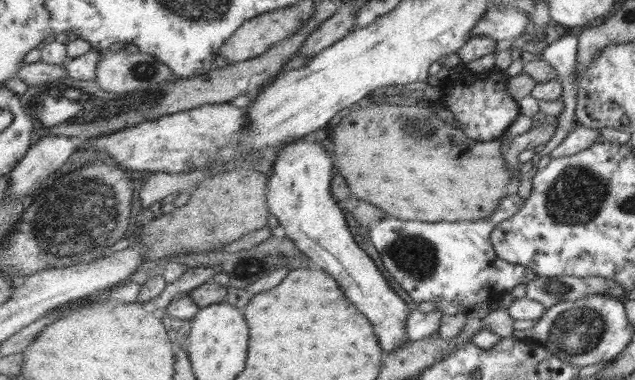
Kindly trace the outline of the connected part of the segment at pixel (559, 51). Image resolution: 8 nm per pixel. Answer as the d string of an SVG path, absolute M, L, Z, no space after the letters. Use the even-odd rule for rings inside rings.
M565 35L561 36L559 40L548 44L541 52L540 57L544 63L555 69L556 79L563 86L561 97L563 110L556 119L557 130L549 139L549 142L545 143L544 148L537 153L540 158L548 155L555 146L561 144L566 132L576 124L573 115L576 103L577 84L579 83L576 78L576 58L579 44L580 40L575 35Z

